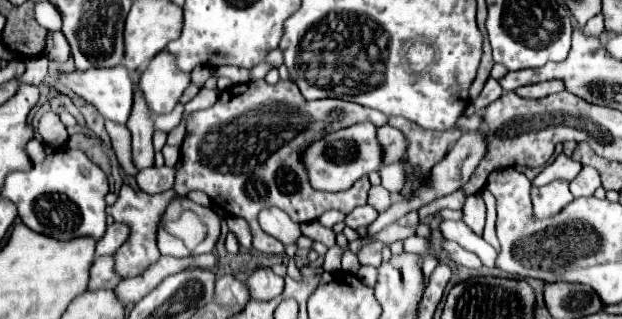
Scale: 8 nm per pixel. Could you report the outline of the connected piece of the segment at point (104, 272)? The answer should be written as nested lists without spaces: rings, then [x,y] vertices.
[[[95,257],[95,263],[91,263],[91,281],[89,291],[97,289],[115,289],[115,285],[121,281],[121,277],[113,271],[113,257]]]

